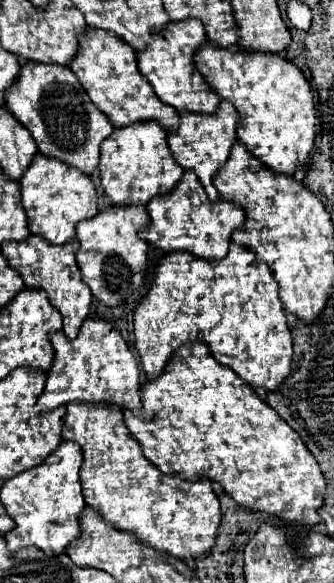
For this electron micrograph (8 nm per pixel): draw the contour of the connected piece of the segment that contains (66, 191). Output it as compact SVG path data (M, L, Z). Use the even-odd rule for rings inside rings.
M36 155L28 171L20 179L22 187L22 205L28 215L28 227L32 235L46 239L52 245L64 245L76 237L76 223L90 219L98 213L96 209L96 189L88 175L76 167L68 167L58 159L48 159Z

